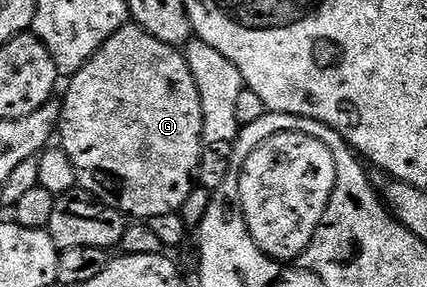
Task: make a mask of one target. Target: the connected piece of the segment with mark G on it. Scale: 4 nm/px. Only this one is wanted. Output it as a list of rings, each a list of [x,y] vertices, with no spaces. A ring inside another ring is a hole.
[[[128,25],[117,29],[105,45],[92,59],[84,65],[76,75],[70,76],[67,92],[61,95],[61,106],[59,108],[59,125],[57,128],[57,139],[64,153],[73,161],[73,169],[78,186],[88,191],[90,195],[97,196],[105,205],[122,211],[124,216],[135,221],[155,221],[162,215],[171,215],[182,212],[185,205],[185,197],[189,197],[191,188],[196,186],[199,174],[199,164],[203,158],[203,110],[201,109],[201,97],[197,85],[193,81],[193,73],[187,64],[186,54],[180,48],[165,45],[165,41],[157,41],[145,29]]]

